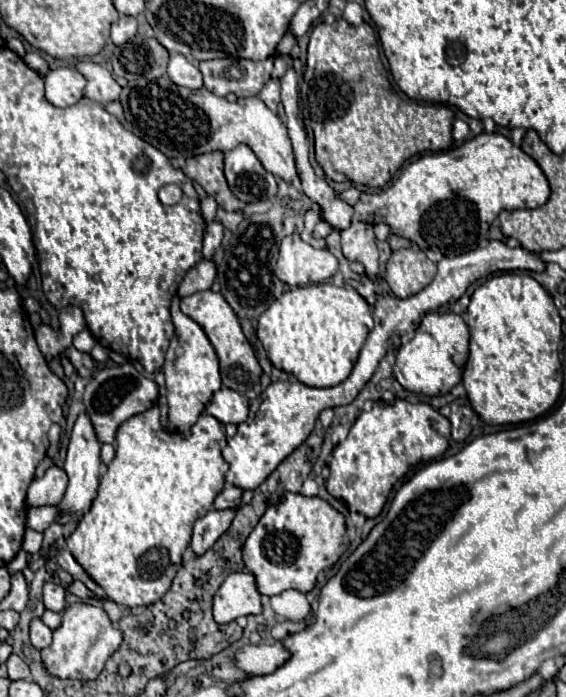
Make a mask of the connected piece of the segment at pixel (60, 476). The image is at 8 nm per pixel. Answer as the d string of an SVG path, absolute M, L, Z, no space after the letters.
M52 465L44 473L42 479L34 479L28 487L26 503L28 507L40 507L40 505L56 505L64 497L68 487L68 475L64 469Z

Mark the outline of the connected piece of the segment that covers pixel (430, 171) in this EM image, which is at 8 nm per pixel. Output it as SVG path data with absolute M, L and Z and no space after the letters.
M480 133L460 147L422 155L420 159L408 163L394 185L390 185L382 193L362 193L360 201L354 205L354 221L364 221L370 225L386 223L390 225L392 233L410 239L422 251L432 249L446 257L456 257L476 247L486 245L490 223L498 217L502 209L536 209L544 205L550 197L550 185L538 163L526 155L520 147L516 147L508 137L502 133Z

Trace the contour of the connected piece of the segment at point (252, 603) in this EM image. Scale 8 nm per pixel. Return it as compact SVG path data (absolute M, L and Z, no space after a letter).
M230 573L214 595L216 623L230 623L240 615L262 613L260 593L252 573Z

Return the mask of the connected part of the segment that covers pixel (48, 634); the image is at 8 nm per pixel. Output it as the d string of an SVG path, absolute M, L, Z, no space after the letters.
M32 619L30 623L30 641L36 649L48 647L52 643L52 629L42 623L42 619Z

